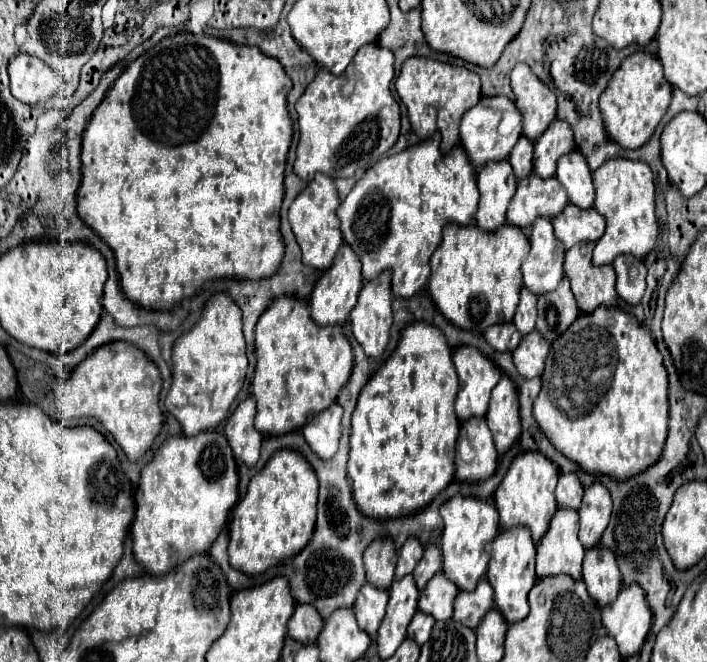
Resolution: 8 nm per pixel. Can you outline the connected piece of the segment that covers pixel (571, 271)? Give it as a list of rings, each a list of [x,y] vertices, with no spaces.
[[[578,243],[566,251],[564,271],[568,269],[568,279],[572,293],[576,297],[578,309],[582,313],[594,311],[598,305],[616,305],[616,275],[612,265],[596,267],[592,265],[594,243]]]

